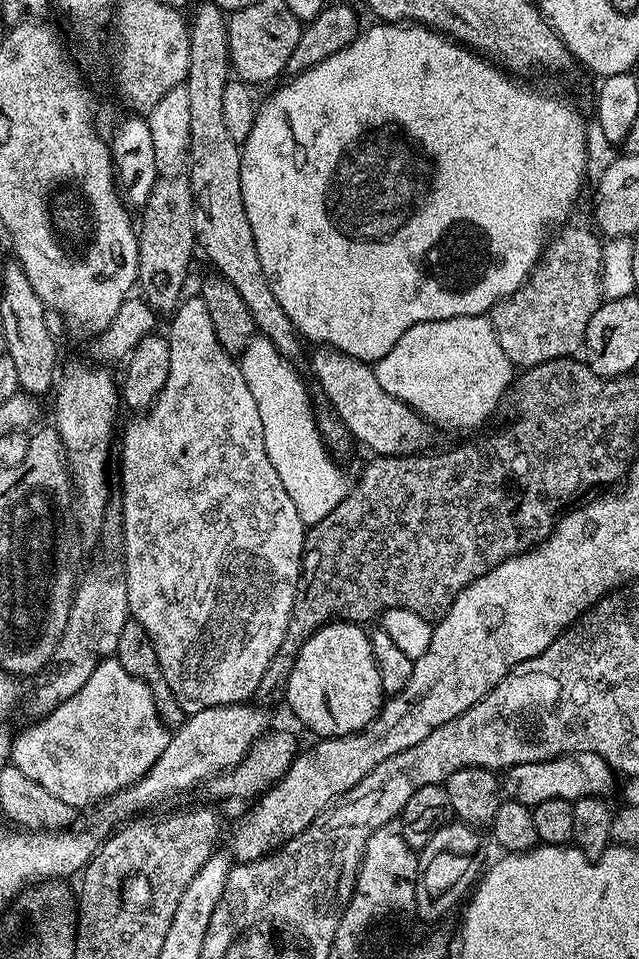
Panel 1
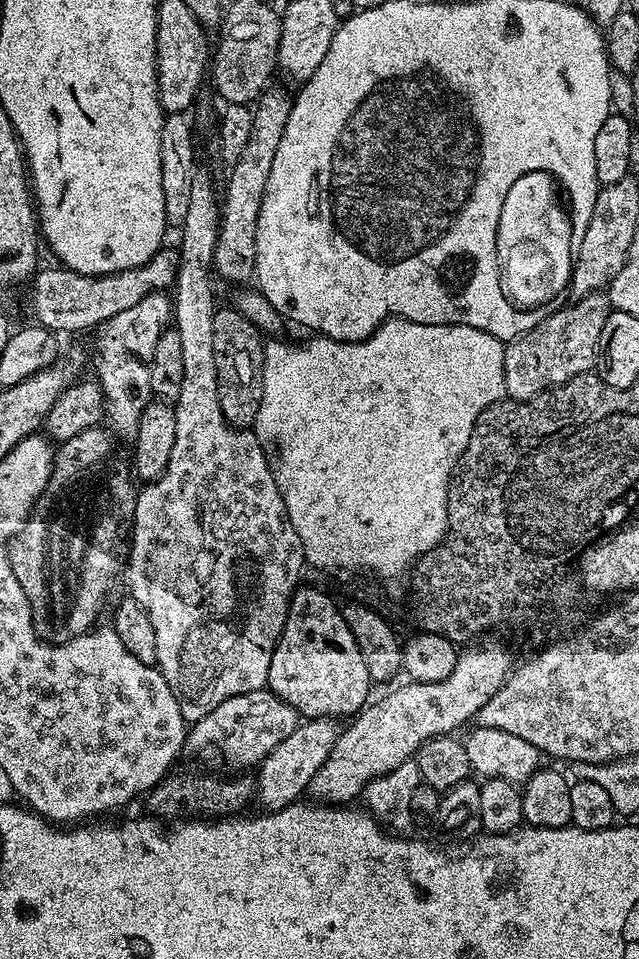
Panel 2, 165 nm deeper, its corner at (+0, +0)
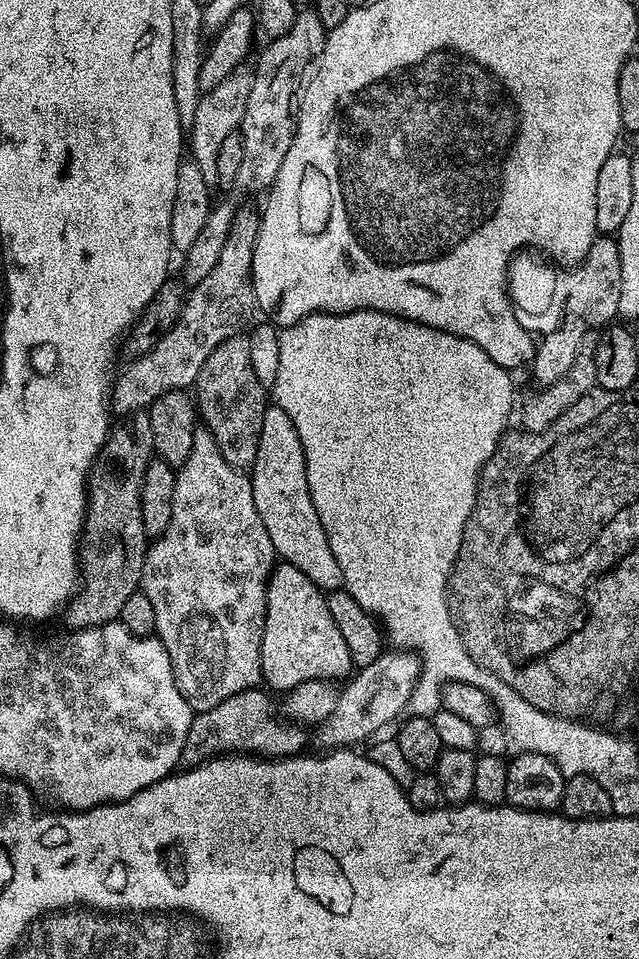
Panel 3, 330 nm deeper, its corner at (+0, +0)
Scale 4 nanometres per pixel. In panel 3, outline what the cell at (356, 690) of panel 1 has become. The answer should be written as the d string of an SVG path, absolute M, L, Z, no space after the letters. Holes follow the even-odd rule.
M277 563L268 579L266 594L266 618L260 651L263 683L269 689L277 688L280 694L286 694L302 682L343 681L353 668L350 650L346 650L346 641L338 631L334 618L330 618L327 595L297 566Z

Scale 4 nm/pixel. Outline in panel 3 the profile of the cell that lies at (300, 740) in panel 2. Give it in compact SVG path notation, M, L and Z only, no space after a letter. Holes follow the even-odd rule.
M411 650L385 651L383 656L379 656L370 666L359 669L343 685L345 688L340 692L334 714L330 714L324 723L315 729L315 743L317 740L322 746L321 749L335 750L360 746L363 740L371 741L377 735L375 732L379 728L386 727L400 711L403 713L407 709L410 694L420 681L421 671L422 661L417 653Z

